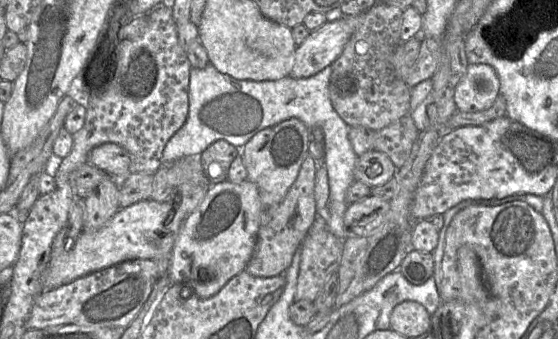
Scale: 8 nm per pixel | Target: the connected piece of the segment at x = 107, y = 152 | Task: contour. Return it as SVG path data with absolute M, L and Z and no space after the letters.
M105 143L94 147L89 153L88 163L103 170L115 180L131 174L129 153L115 143Z

